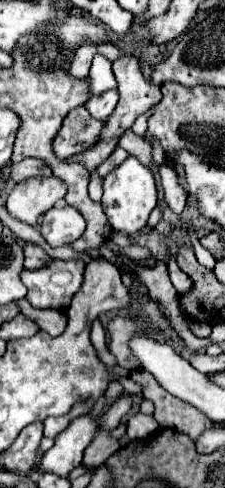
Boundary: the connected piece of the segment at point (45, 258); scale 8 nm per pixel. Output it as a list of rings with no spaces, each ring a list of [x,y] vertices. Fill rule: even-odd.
[[[31,243],[25,245],[25,269],[41,269],[47,263],[49,263],[49,255],[41,247]]]

